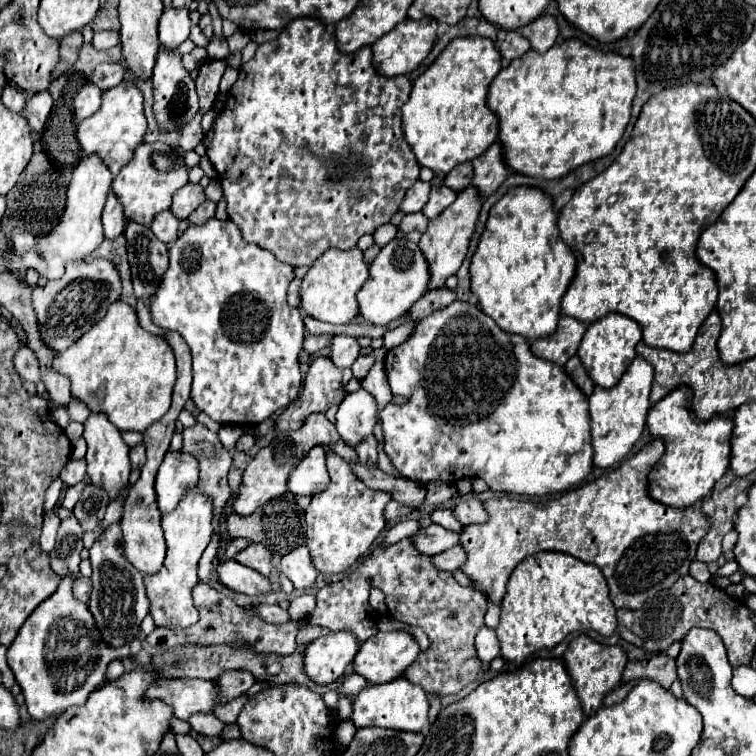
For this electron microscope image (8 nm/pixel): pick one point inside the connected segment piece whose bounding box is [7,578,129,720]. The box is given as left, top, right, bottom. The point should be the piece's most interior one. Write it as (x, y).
(58, 659)

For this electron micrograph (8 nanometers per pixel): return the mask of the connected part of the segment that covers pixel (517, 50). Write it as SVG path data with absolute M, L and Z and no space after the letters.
M509 30L505 40L499 44L499 52L501 52L501 58L503 58L503 66L507 66L511 60L523 56L527 50L529 50L529 42L525 42L525 36L519 32L519 30Z

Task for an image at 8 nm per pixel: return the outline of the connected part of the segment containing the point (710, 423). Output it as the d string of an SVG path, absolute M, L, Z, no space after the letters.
M687 386L675 388L653 404L647 416L647 428L651 436L665 440L665 462L661 458L649 474L649 492L657 502L661 500L675 508L693 506L703 500L713 490L715 482L729 470L733 422L721 414L711 420L699 420L691 410L691 392Z

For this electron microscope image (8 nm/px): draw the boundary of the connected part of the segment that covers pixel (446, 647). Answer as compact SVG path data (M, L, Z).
M413 538L401 540L397 544L391 546L383 546L379 544L359 566L357 572L349 572L341 582L335 582L331 586L325 586L317 592L317 606L315 610L305 618L307 624L311 626L325 626L331 632L339 632L339 630L351 630L353 634L357 634L359 642L365 642L365 614L367 614L367 604L369 604L369 590L371 588L379 588L385 594L387 600L387 608L391 612L391 616L403 624L409 626L419 626L423 628L423 632L429 636L431 640L431 648L425 654L419 654L417 660L409 666L409 670L405 670L405 678L411 684L421 686L427 694L439 694L439 696L447 696L447 694L457 694L461 688L465 688L469 682L477 680L483 670L481 670L481 660L477 658L477 650L475 650L475 634L477 630L483 626L483 616L487 612L487 598L473 588L463 588L461 584L457 584L457 580L451 576L451 572L445 570L437 570L433 566L431 556L421 554L415 546L413 546Z

